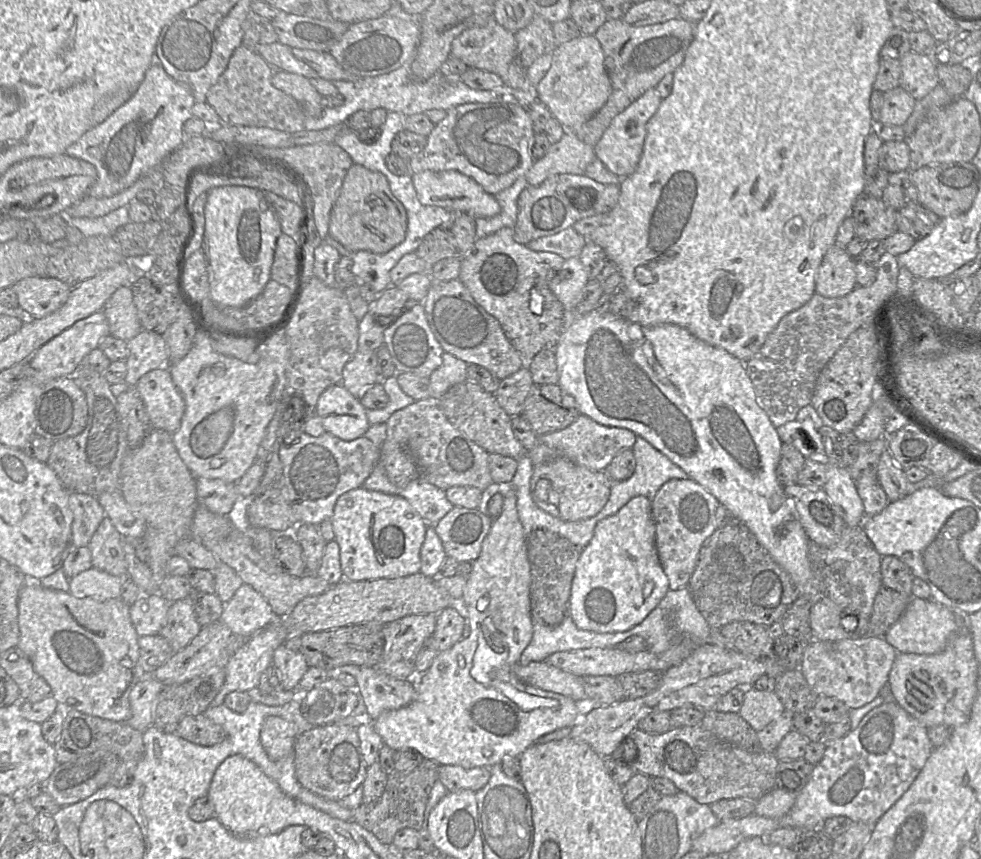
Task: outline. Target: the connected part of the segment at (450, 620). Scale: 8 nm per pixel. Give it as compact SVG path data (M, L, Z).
M446 607L436 614L436 626L432 635L424 642L438 652L450 649L462 639L466 619L454 607Z

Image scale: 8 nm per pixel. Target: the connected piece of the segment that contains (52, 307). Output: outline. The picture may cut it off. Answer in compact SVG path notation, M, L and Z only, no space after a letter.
M27 277L12 285L22 308L30 319L40 319L58 310L68 299L71 287L51 277Z

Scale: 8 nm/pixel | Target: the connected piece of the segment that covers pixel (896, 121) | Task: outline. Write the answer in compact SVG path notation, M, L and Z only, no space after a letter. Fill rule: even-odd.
M900 86L885 92L879 123L877 125L903 126L912 114L916 102Z

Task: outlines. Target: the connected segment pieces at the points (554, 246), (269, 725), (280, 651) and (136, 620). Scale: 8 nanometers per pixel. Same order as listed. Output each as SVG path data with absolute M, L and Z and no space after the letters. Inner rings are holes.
M569 227L561 232L538 238L526 244L533 251L551 252L561 256L564 260L579 257L587 242L587 238Z
M270 716L262 725L260 742L271 760L282 759L294 748L295 727L292 722L286 719Z
M284 644L278 646L273 653L272 665L280 673L280 688L286 691L295 691L309 666L304 656Z
M159 593L142 594L130 606L130 617L139 635L159 635L166 623L167 613L171 603Z

